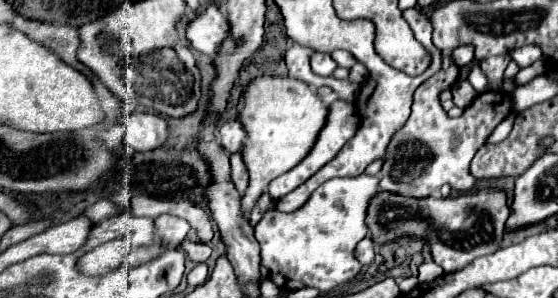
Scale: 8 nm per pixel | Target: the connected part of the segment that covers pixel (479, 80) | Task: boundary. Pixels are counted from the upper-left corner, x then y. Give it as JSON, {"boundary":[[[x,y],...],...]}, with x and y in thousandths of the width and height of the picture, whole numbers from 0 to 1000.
{"boundary":[[[851,221],[844,242],[841,242],[841,262],[837,262],[841,275],[844,275],[844,289],[862,315],[869,295],[873,295],[873,262],[869,262],[869,248],[862,242],[862,228],[858,221]]]}

